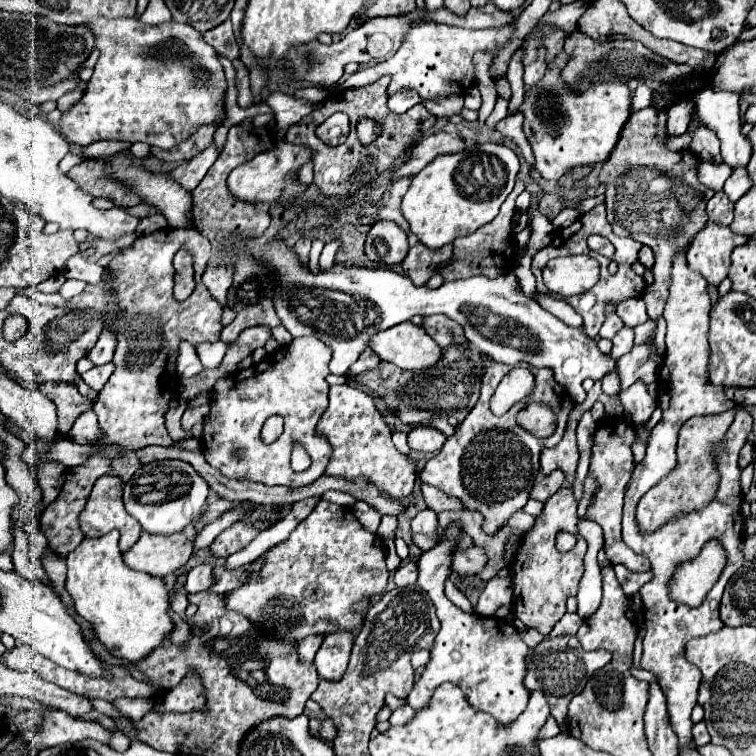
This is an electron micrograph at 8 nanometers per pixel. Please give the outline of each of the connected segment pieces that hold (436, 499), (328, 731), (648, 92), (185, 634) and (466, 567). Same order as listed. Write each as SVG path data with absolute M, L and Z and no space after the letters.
M425 483L421 485L421 493L428 508L436 513L442 511L465 510L464 505L459 499L450 497L436 487L429 486Z
M330 718L322 722L322 726L319 730L319 737L321 739L326 739L324 740L326 742L330 742L336 737L336 727Z
M640 83L638 89L634 91L632 109L638 111L638 109L642 109L642 107L648 107L648 105L650 105L650 97L652 97L652 89L650 89L646 83Z
M171 608L168 610L168 612L170 613L170 616L175 624L172 633L169 635L169 638L175 645L182 646L191 636L190 627Z
M478 547L454 549L452 553L452 571L460 575L478 575L486 565L486 553Z

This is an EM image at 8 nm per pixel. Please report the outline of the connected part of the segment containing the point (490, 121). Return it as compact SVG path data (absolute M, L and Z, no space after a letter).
M498 97L494 111L492 111L490 117L486 119L486 127L488 127L488 129L494 129L494 125L496 125L498 121L502 121L506 115L508 115L508 101L502 99L502 97Z

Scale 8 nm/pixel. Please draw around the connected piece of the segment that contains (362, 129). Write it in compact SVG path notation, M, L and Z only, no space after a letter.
M364 117L358 123L358 139L360 139L362 145L370 145L370 143L376 141L376 125L378 125L378 121L368 119L368 117Z

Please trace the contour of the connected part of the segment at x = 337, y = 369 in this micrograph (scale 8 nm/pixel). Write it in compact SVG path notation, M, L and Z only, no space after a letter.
M230 235L222 239L222 245L228 255L252 255L262 265L272 269L272 301L276 315L292 337L314 335L332 347L332 375L346 375L374 333L410 321L414 315L426 317L434 313L456 321L464 329L464 337L496 363L528 363L538 369L552 369L554 379L566 387L576 403L582 403L586 397L586 391L582 389L582 381L586 377L600 381L604 375L614 371L614 359L610 355L602 355L594 339L588 338L582 329L568 327L536 301L528 299L518 285L516 273L510 269L502 269L502 273L494 279L476 275L430 289L426 285L416 287L406 275L386 267L368 269L334 263L328 271L312 273L308 261L302 261L288 241L274 237L260 249L256 249L256 241L256 237Z

